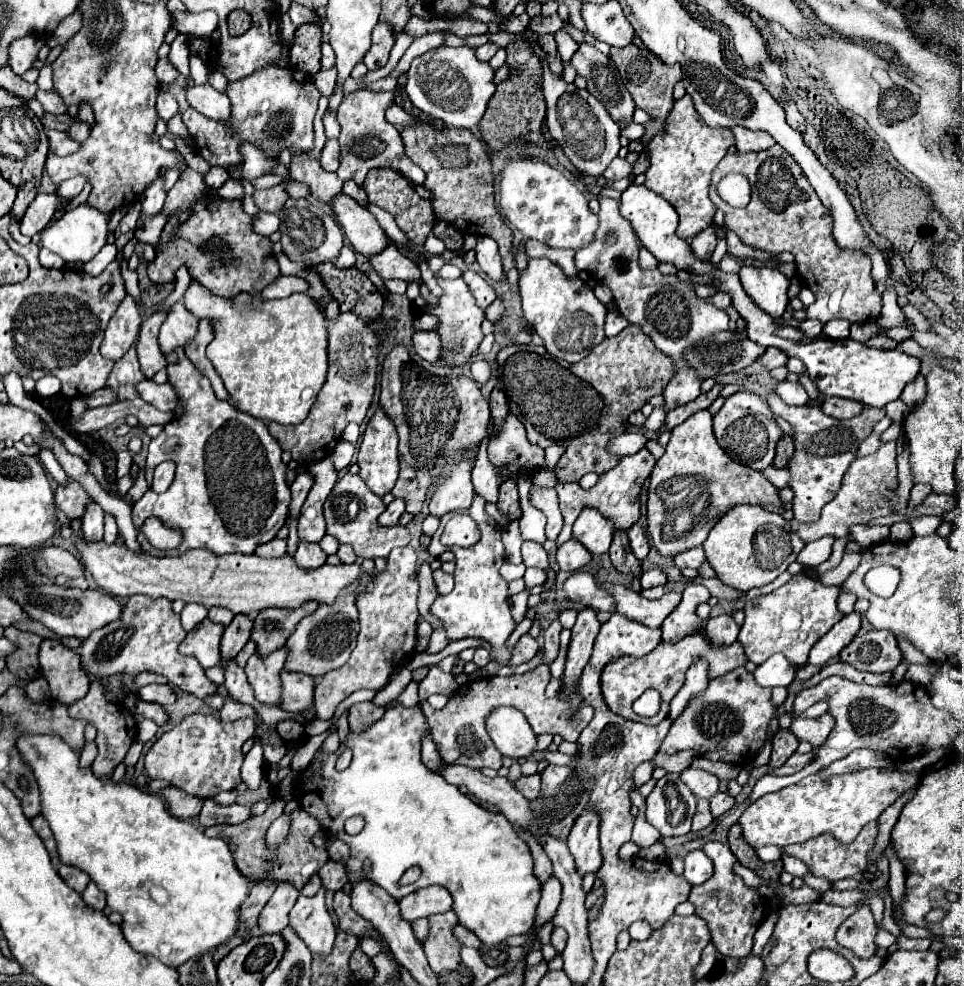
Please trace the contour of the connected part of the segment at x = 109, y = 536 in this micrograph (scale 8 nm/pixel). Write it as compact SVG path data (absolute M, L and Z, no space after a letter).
M105 513L105 543L113 543L117 539L117 523L115 523L115 517L111 513Z

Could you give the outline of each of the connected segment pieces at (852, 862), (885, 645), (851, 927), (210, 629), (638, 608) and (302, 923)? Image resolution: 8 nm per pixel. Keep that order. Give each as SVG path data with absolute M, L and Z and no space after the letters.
M873 821L873 823L867 823L851 843L841 843L833 835L819 835L819 837L807 839L805 843L797 843L797 845L785 847L785 853L793 855L793 857L799 857L809 867L809 871L813 875L827 877L829 881L837 881L837 879L853 877L853 875L857 875L857 873L861 873L865 869L867 853L873 847L875 837L877 837L877 823Z
M873 629L865 635L855 635L853 641L839 653L839 659L859 671L885 673L893 671L901 661L897 637L887 629Z
M861 905L837 931L837 943L851 949L855 955L867 959L875 955L877 945L875 945L875 933L877 925L873 919L873 913L869 905Z
M203 619L193 631L187 633L185 641L181 643L179 651L185 655L193 655L203 669L209 669L213 665L219 665L219 643L223 635L223 625L211 623L209 619Z
M605 585L613 597L615 597L615 607L617 613L635 619L639 623L645 623L649 627L661 627L665 617L679 605L681 601L681 593L669 591L665 593L661 599L657 601L649 601L645 597L641 597L639 593L635 593L633 589L625 589L619 585Z
M321 887L321 891L315 897L309 897L309 899L303 899L303 897L305 895L301 895L297 899L297 903L293 905L293 909L289 913L289 927L293 931L297 931L299 939L311 949L311 953L327 955L335 941L335 925L333 925L333 919L325 907L325 887Z

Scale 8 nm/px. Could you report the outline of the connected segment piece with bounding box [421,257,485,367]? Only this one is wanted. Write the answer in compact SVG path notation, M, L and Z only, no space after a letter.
M432 257L428 260L429 268L434 272L443 293L437 301L437 309L425 309L425 305L421 307L421 313L429 313L429 315L435 315L439 319L439 325L437 325L437 335L441 339L441 361L445 361L447 365L451 367L463 367L471 355L477 351L479 343L483 341L483 331L481 331L481 321L485 319L485 313L483 309L479 309L475 305L475 299L469 291L469 287L465 285L465 281L459 277L459 279L453 279L453 281L445 281L439 276L439 270L444 265L441 257Z

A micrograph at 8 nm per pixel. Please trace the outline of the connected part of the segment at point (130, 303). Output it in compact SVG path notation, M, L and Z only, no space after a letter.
M127 295L105 329L101 355L111 361L121 359L125 351L135 343L139 325L141 325L141 315L139 315L137 301L131 299L131 295Z

